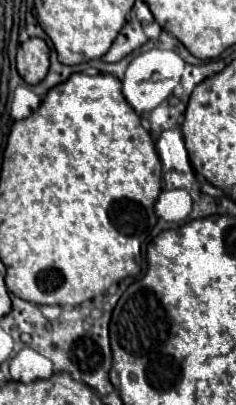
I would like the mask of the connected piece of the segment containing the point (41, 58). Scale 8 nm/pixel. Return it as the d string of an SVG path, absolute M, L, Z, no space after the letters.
M29 38L17 50L17 72L27 84L39 84L49 70L49 48L41 38Z

